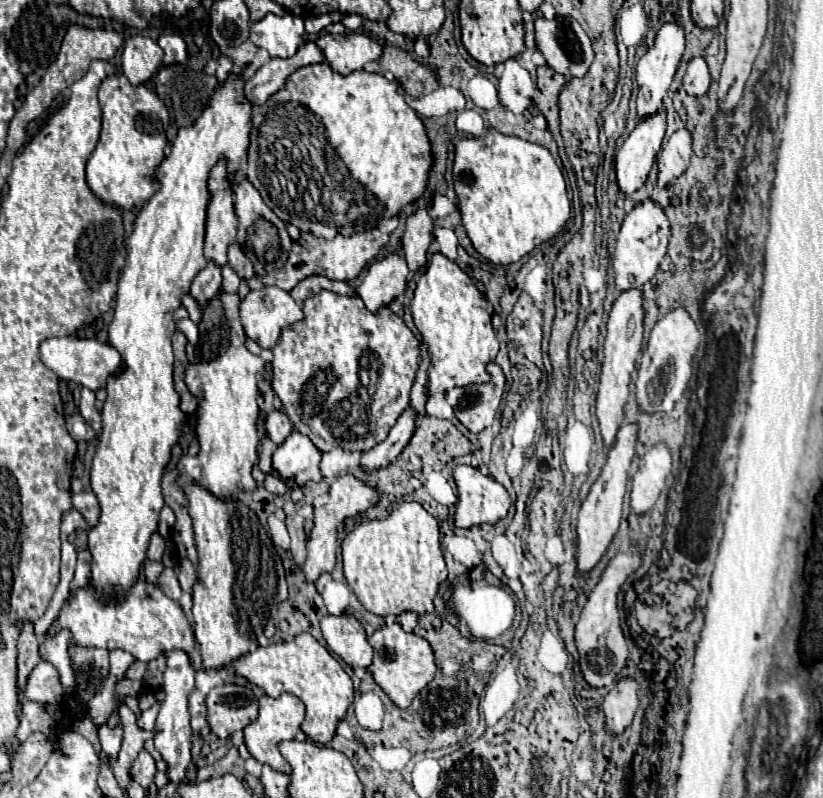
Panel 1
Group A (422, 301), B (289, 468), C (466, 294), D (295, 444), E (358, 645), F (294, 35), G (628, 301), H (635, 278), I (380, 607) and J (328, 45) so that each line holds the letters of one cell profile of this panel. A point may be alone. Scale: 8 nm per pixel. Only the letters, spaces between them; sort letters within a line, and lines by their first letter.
A C
B D
E
F
G
H
I
J

